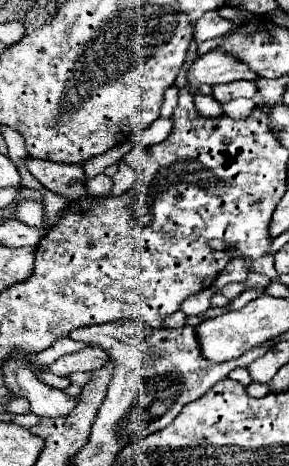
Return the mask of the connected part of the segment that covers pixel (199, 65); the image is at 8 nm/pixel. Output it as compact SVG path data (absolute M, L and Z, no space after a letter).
M223 49L209 51L207 55L199 57L187 75L191 89L199 89L199 85L203 83L217 85L217 83L229 83L235 79L255 81L255 77L259 75L251 73L251 69L247 69L247 65L243 65L241 61L235 61L231 53L223 53Z

